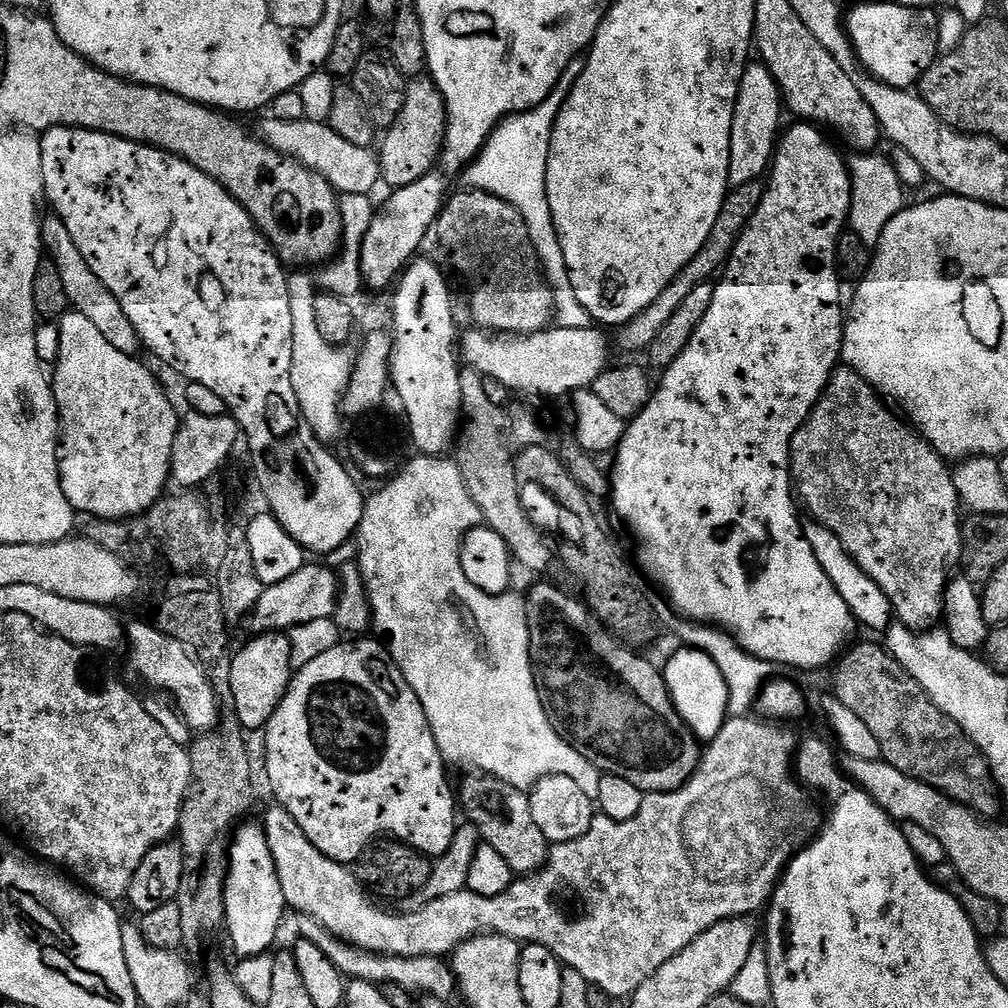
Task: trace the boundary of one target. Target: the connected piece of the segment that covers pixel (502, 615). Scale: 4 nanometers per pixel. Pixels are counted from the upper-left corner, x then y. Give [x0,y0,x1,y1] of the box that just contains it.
[334,454,600,802]

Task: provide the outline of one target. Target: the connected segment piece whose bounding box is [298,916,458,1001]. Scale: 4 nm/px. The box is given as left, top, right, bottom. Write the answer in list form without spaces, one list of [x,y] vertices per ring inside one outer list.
[[[300,916],[299,935],[305,940],[314,942],[330,962],[339,970],[341,976],[349,981],[364,980],[368,984],[377,986],[391,986],[405,988],[413,994],[421,997],[433,996],[439,1000],[451,1001],[452,995],[457,995],[456,976],[453,974],[447,959],[438,956],[419,956],[418,958],[402,958],[401,956],[376,956],[373,952],[362,952],[352,944],[346,944],[339,940],[333,932],[327,932],[318,922],[314,922],[309,916]]]

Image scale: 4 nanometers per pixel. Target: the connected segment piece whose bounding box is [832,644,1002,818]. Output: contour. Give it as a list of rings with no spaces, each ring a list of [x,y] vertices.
[[[860,644],[857,648],[849,647],[839,657],[835,665],[836,673],[832,676],[834,695],[847,709],[852,710],[874,734],[881,747],[882,758],[894,770],[902,770],[910,778],[937,788],[964,808],[969,808],[981,818],[996,818],[1000,812],[1002,797],[992,776],[988,760],[980,753],[980,747],[966,735],[962,726],[947,716],[922,690],[922,686],[892,657],[887,647],[876,644]]]

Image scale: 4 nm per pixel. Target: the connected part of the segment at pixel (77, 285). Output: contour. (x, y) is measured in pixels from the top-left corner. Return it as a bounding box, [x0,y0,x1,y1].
[40,214,142,356]

